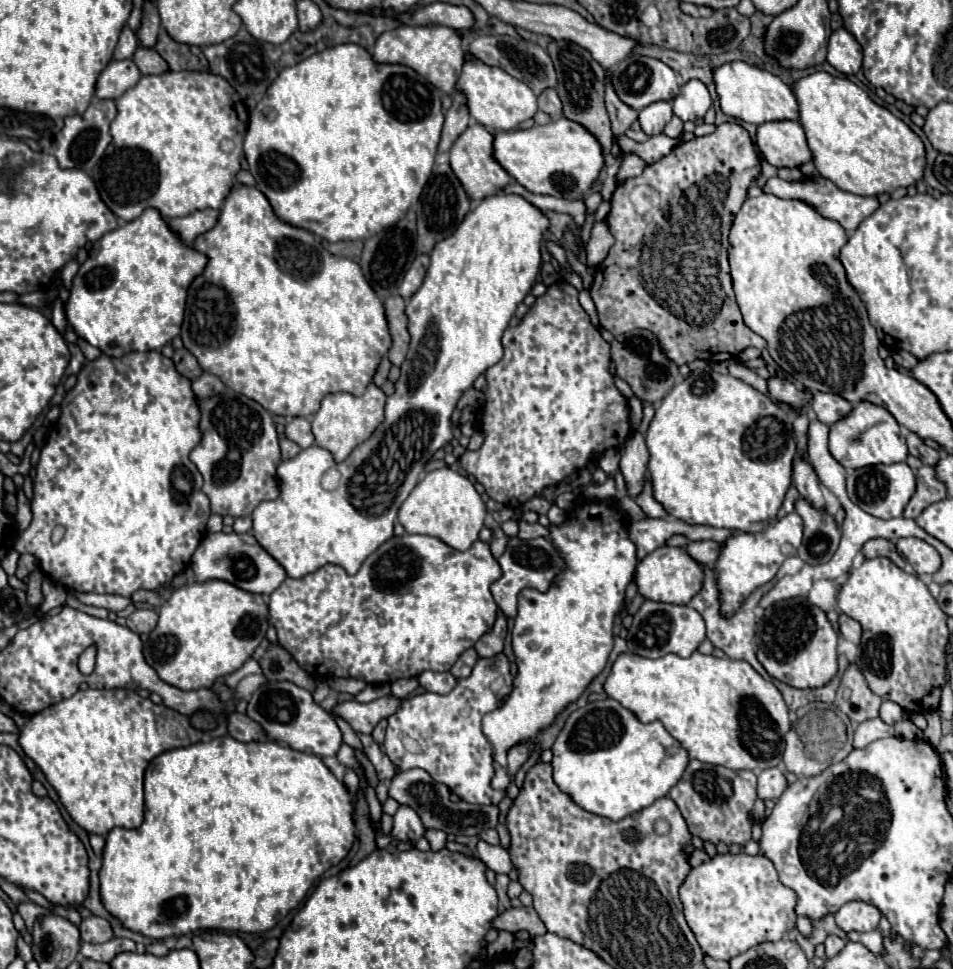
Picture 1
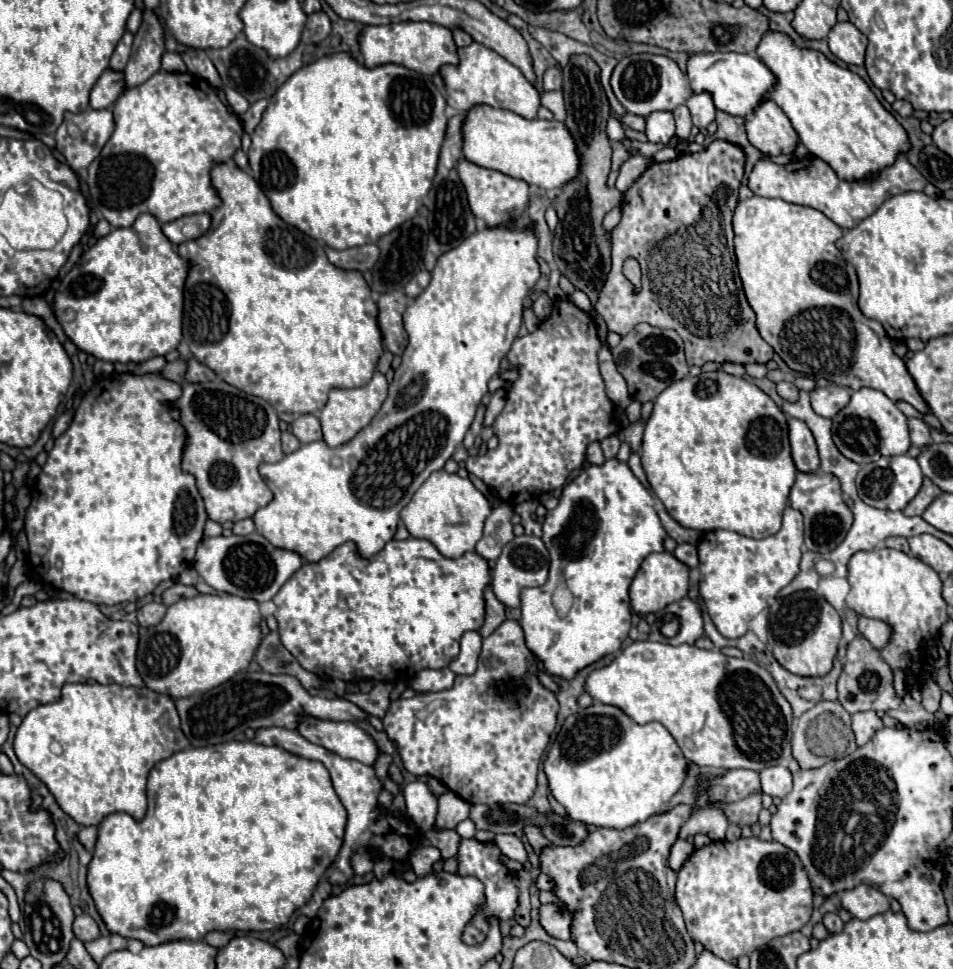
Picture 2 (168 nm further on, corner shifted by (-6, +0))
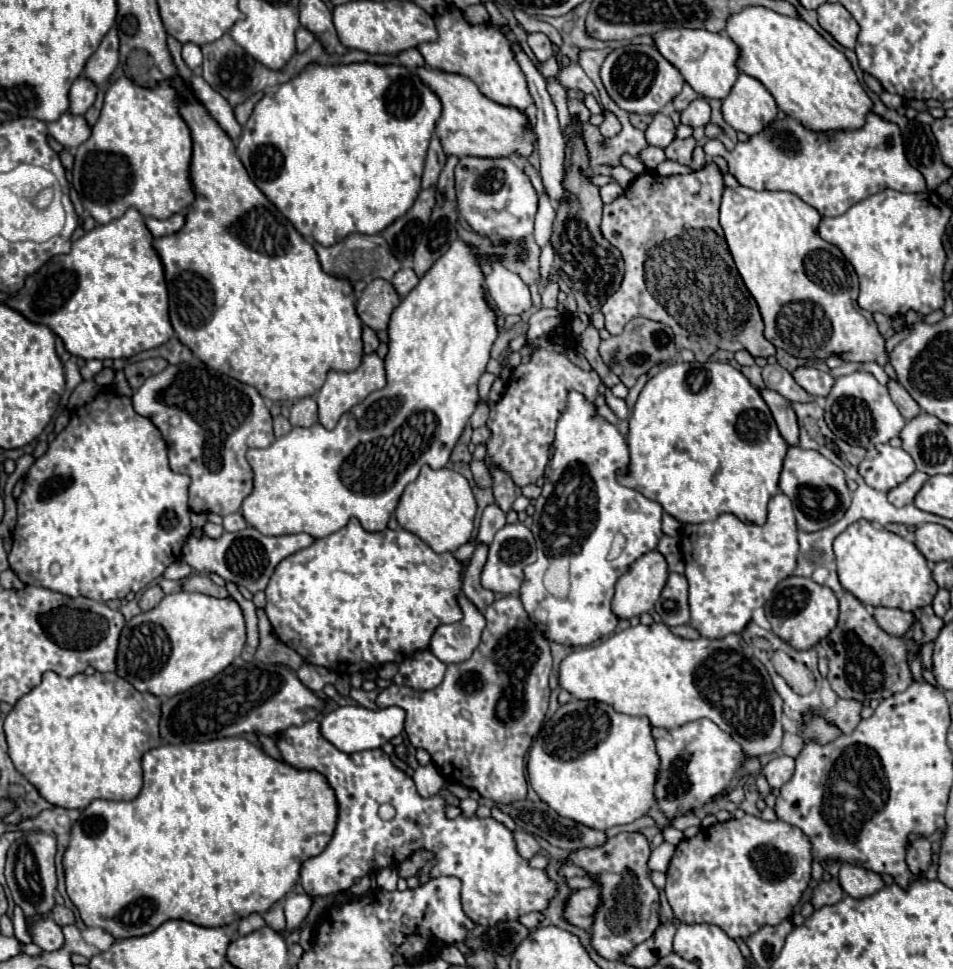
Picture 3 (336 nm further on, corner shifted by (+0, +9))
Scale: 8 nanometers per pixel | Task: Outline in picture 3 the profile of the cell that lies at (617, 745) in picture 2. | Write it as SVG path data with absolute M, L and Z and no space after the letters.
M570 699L566 705L560 705L558 711L554 713L554 717L550 721L544 723L544 727L540 729L536 741L530 747L528 753L528 783L532 785L532 789L538 793L538 797L542 801L546 801L560 817L578 821L590 829L598 829L598 831L606 831L610 827L618 827L618 825L628 825L640 817L644 817L648 813L648 809L656 803L654 799L654 783L656 783L656 775L658 775L658 755L654 749L654 739L650 733L650 721L646 717L632 717L632 715L624 715L614 711L610 705L606 703L598 703L598 701L580 701L580 699Z

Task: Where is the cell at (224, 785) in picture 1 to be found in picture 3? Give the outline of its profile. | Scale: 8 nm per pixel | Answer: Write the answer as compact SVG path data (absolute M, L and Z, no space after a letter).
M226 737L226 739L206 741L206 743L190 741L182 745L162 745L144 753L142 769L144 769L144 785L136 799L132 801L94 799L86 809L80 811L78 821L70 829L70 841L62 857L66 893L70 901L76 905L80 919L84 921L86 927L100 927L118 941L152 933L158 925L170 919L184 919L202 927L224 927L252 913L266 913L300 879L302 863L308 857L322 853L322 849L328 845L334 833L338 805L328 781L316 771L298 771L284 761L276 761L268 757L260 747L252 745L244 737Z

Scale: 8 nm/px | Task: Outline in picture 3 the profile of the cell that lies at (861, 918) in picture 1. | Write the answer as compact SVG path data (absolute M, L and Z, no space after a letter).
M842 863L838 879L844 893L848 893L850 897L868 897L884 887L884 881L878 873L850 863Z

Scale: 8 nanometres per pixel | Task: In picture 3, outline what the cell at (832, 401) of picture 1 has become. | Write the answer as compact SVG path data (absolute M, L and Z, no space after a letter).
M796 367L792 371L792 377L802 389L812 393L814 397L826 397L832 389L832 383L834 383L832 375L818 371L814 367Z

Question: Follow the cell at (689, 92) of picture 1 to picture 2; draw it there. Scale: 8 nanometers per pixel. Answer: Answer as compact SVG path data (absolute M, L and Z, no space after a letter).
M708 92L704 94L692 94L686 102L690 114L692 114L692 122L694 126L698 128L706 128L712 120L714 120L714 114L716 114L716 106L712 102L712 96Z

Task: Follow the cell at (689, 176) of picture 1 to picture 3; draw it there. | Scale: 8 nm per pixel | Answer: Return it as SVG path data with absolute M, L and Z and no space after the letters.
M710 161L704 169L692 171L688 175L660 177L658 173L648 171L636 177L634 183L616 201L604 205L602 235L620 249L626 263L622 287L610 295L602 307L610 335L622 333L624 325L634 317L646 317L668 325L674 331L676 347L690 349L700 363L706 363L716 349L748 349L754 357L770 357L776 353L776 347L764 337L764 321L758 305L748 293L734 265L724 239L724 231L718 223L722 191L722 173L716 163Z

